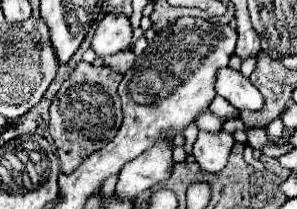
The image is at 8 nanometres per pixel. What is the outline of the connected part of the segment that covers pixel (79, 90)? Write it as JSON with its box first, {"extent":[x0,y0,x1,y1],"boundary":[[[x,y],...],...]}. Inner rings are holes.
{"extent":[49,61,123,173],"boundary":[[[79,61],[67,81],[59,87],[49,107],[49,133],[53,135],[63,173],[73,173],[85,157],[89,157],[93,151],[99,151],[119,131],[123,113],[119,105],[117,85],[121,77],[123,75],[115,73],[113,69]],[[85,103],[89,103],[89,109],[85,109]]]}

